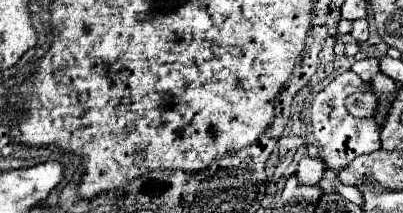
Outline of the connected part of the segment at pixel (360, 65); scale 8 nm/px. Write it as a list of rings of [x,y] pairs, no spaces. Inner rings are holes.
[[[368,58],[368,60],[358,60],[352,64],[352,72],[356,72],[364,82],[370,84],[372,76],[376,76],[380,70],[378,70],[378,60],[374,58]]]

